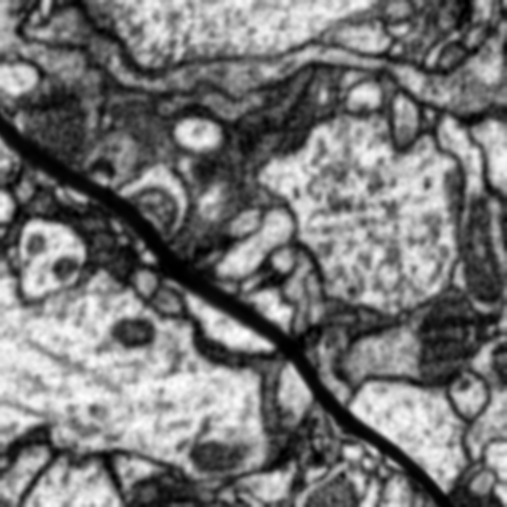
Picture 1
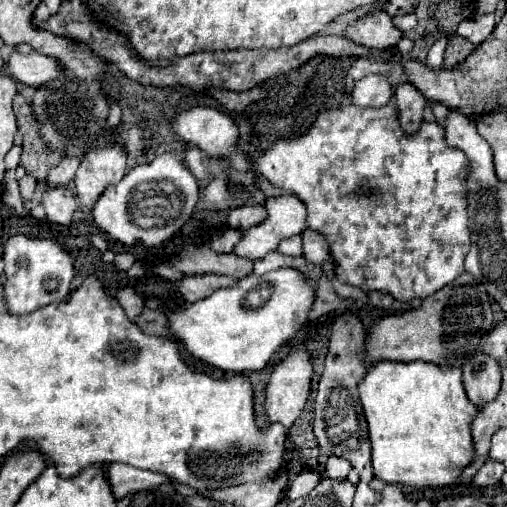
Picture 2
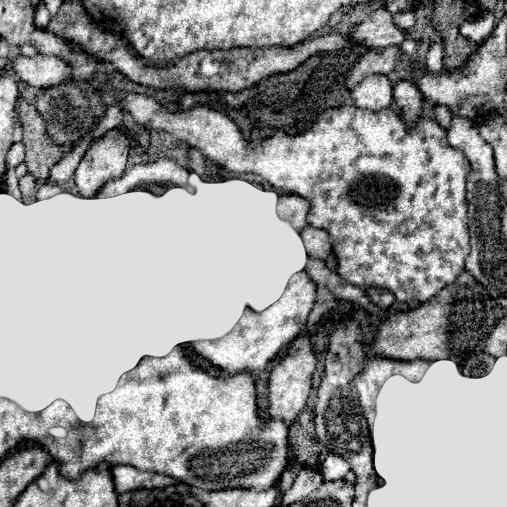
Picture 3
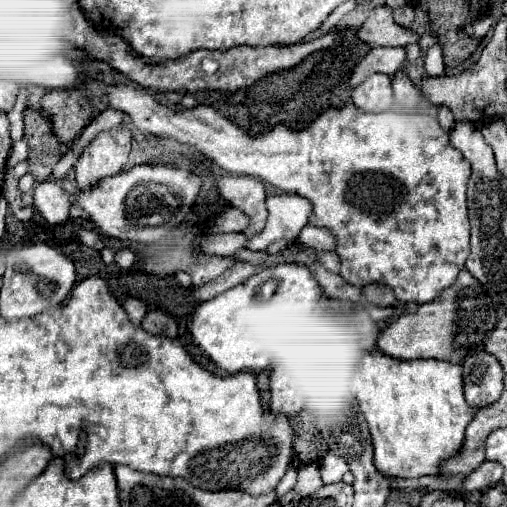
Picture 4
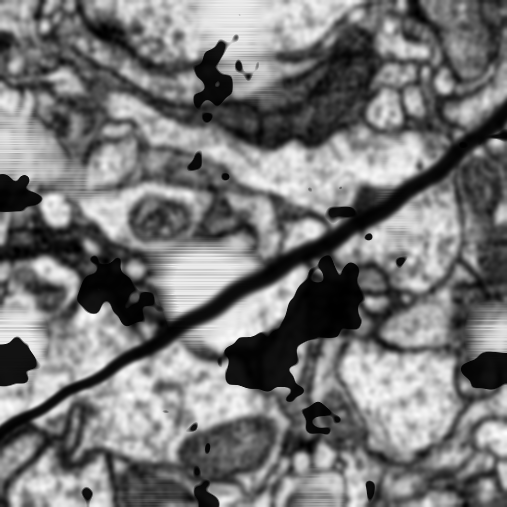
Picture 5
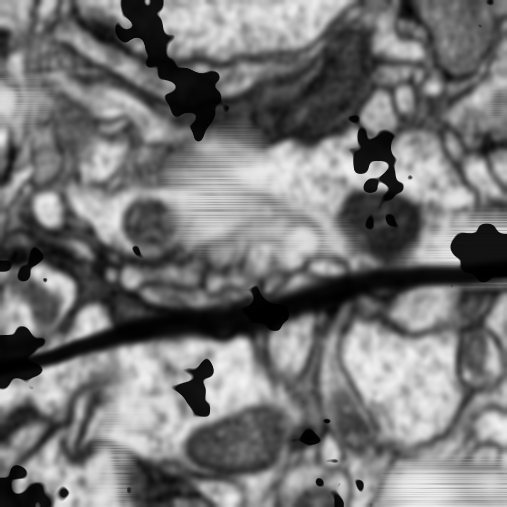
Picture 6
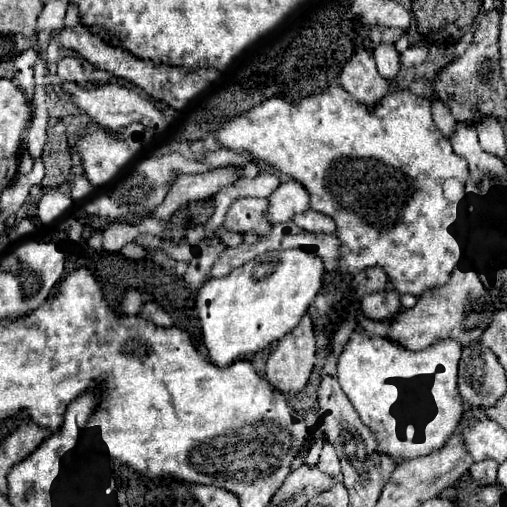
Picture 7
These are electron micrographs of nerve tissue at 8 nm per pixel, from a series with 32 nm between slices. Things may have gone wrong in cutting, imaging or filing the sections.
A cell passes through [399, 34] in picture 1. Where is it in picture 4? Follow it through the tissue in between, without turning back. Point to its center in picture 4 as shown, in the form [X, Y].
[404, 17]

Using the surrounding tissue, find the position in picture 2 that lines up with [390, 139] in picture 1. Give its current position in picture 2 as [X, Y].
[397, 131]

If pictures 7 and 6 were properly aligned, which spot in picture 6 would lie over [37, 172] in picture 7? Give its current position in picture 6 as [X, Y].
[28, 168]

